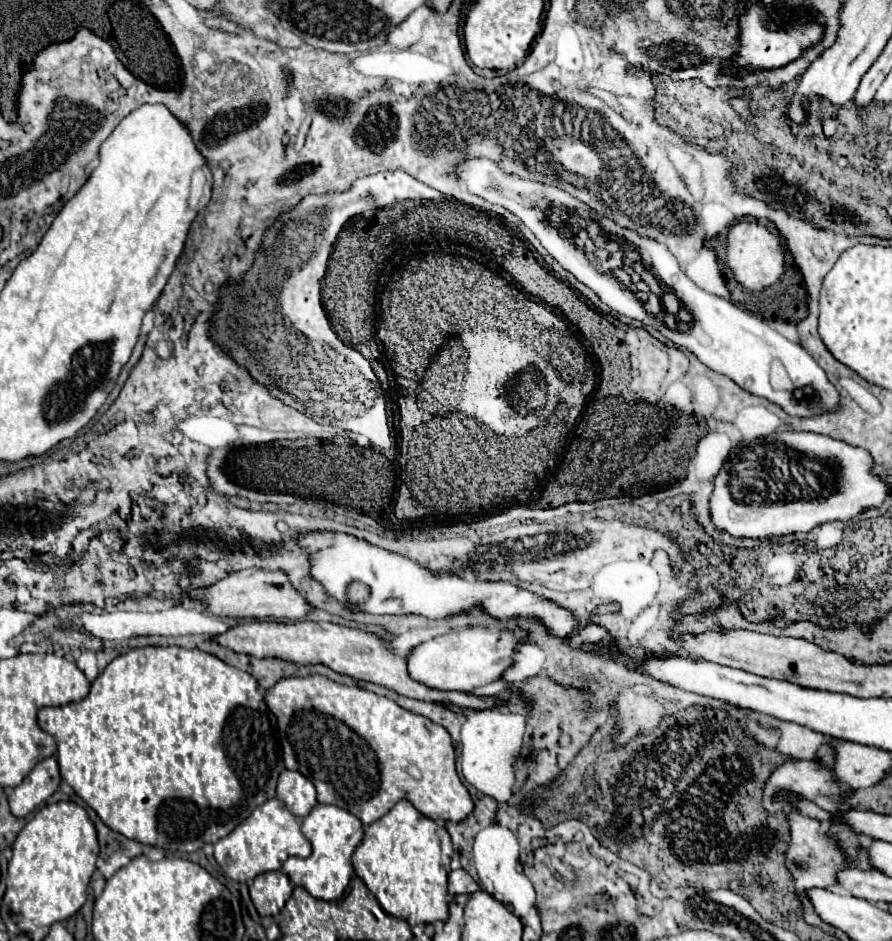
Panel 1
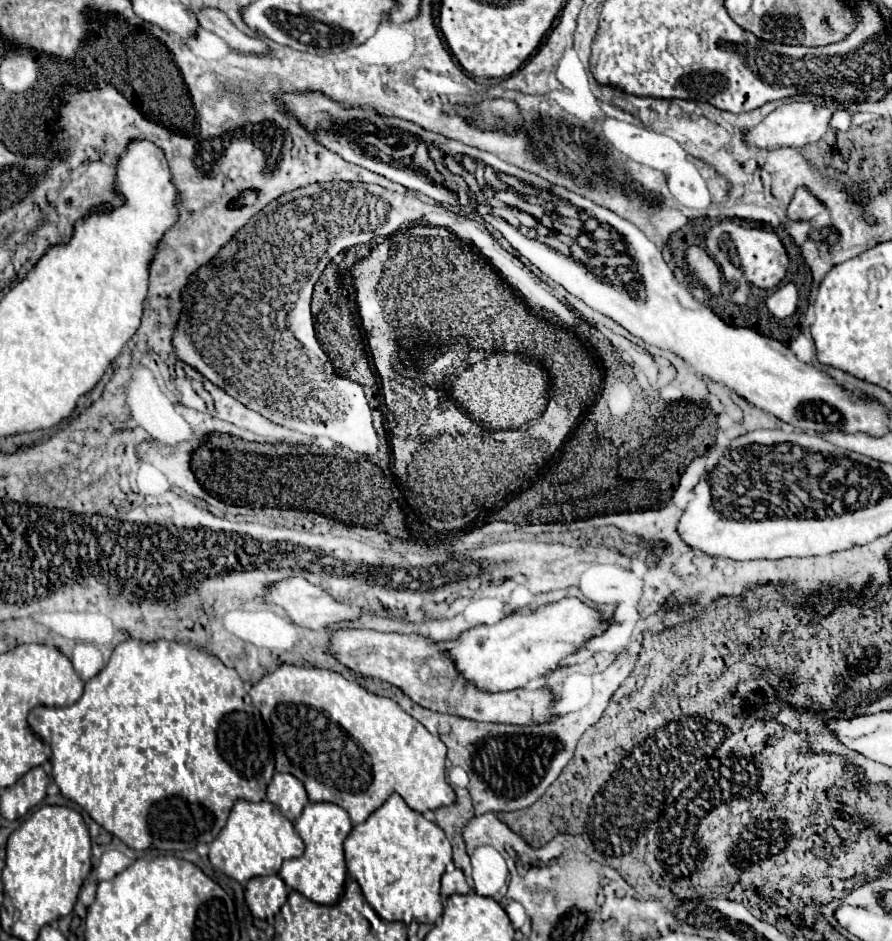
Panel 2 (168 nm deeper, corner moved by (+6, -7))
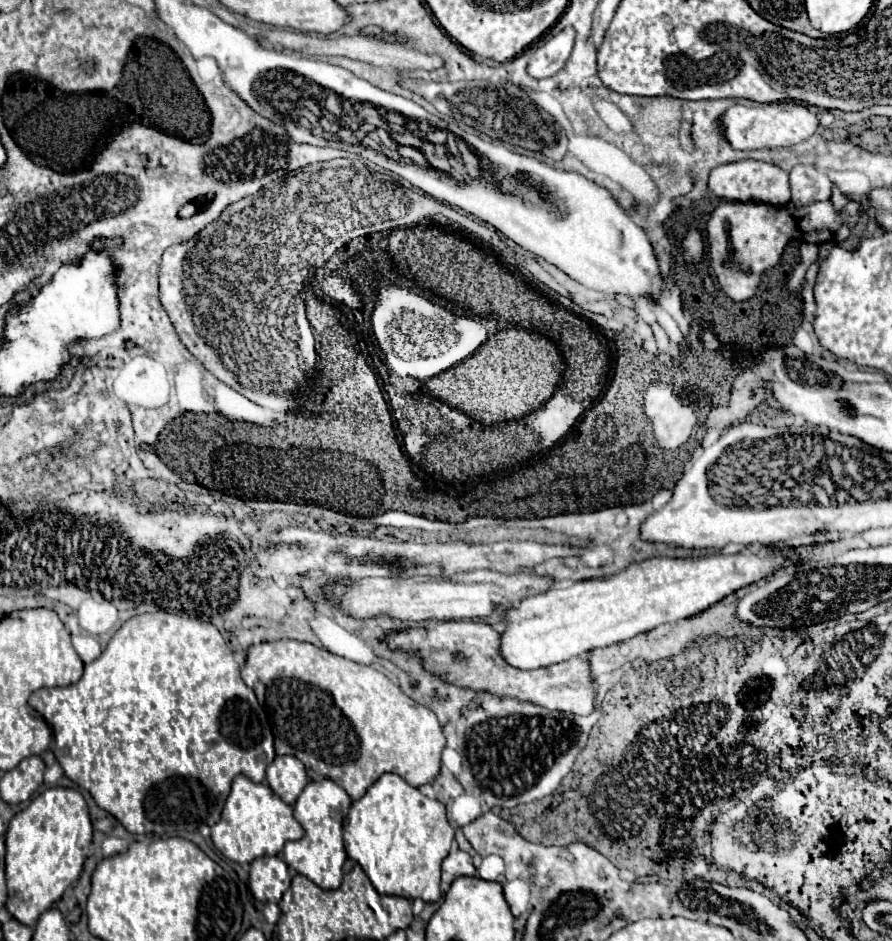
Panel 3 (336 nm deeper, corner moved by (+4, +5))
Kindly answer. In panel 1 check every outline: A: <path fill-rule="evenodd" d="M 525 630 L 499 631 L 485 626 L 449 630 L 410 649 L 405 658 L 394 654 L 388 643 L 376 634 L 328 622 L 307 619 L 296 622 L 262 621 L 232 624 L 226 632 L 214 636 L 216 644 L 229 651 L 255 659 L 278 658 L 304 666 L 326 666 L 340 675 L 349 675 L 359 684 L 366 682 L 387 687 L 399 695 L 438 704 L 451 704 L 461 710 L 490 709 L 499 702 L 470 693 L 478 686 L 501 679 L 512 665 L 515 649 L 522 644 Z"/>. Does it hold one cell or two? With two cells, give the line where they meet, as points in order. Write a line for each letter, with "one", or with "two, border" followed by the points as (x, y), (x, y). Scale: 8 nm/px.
A: two, border (405, 657), (406, 671), (414, 680), (430, 688), (469, 692)

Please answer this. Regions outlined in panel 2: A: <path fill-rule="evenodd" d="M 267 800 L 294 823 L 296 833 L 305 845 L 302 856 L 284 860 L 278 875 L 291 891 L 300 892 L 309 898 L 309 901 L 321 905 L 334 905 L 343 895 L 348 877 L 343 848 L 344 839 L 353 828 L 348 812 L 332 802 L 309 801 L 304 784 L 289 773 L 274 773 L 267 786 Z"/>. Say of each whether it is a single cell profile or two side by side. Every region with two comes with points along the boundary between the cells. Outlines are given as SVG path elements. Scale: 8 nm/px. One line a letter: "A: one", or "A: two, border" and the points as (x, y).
A: two, border (309, 801), (301, 810), (295, 822)

